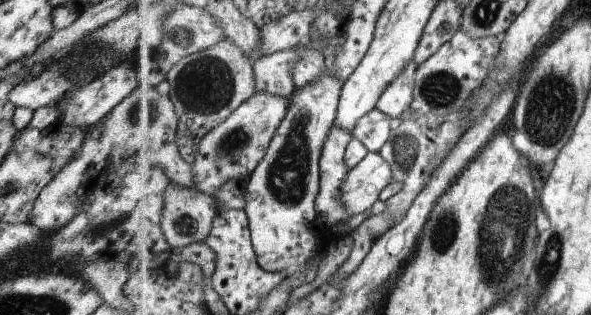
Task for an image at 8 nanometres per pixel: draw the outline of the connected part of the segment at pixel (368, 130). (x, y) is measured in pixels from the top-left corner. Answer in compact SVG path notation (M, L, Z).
M375 108L358 120L357 126L351 133L353 138L363 142L369 151L379 153L389 140L395 124L396 120Z

